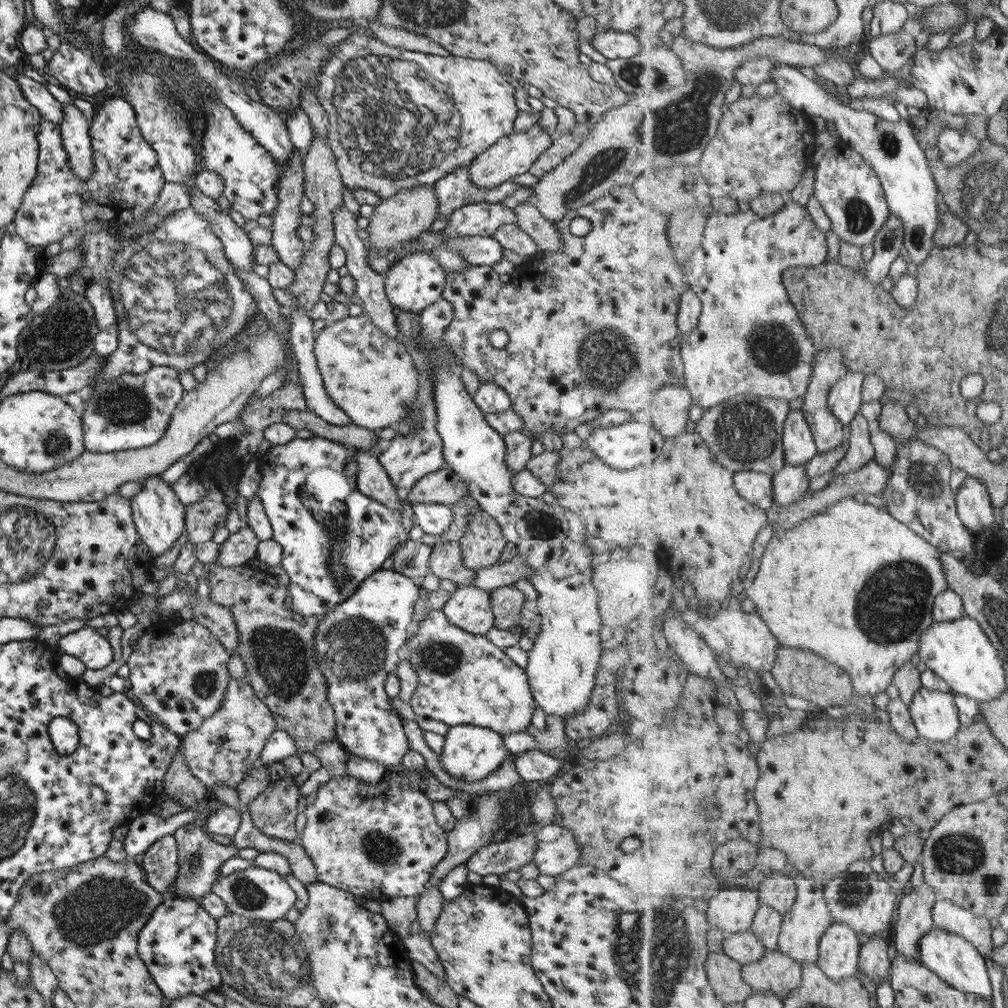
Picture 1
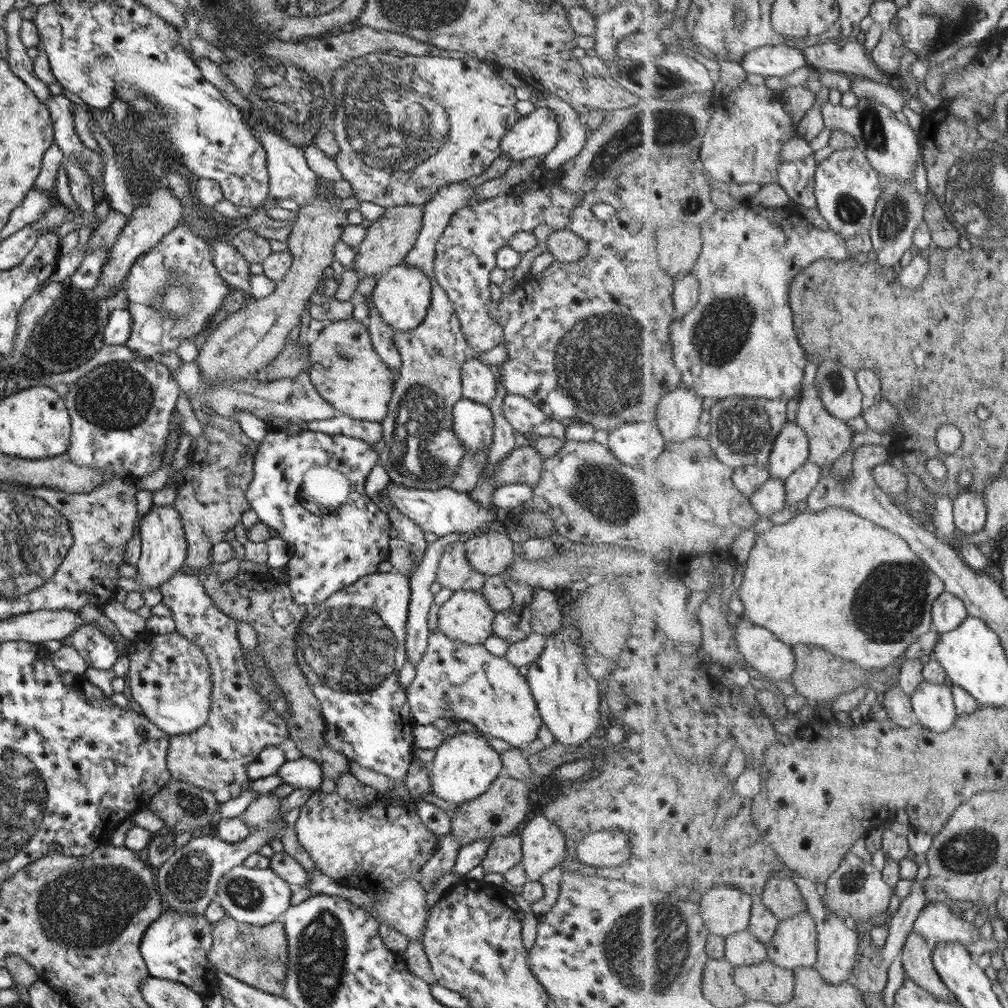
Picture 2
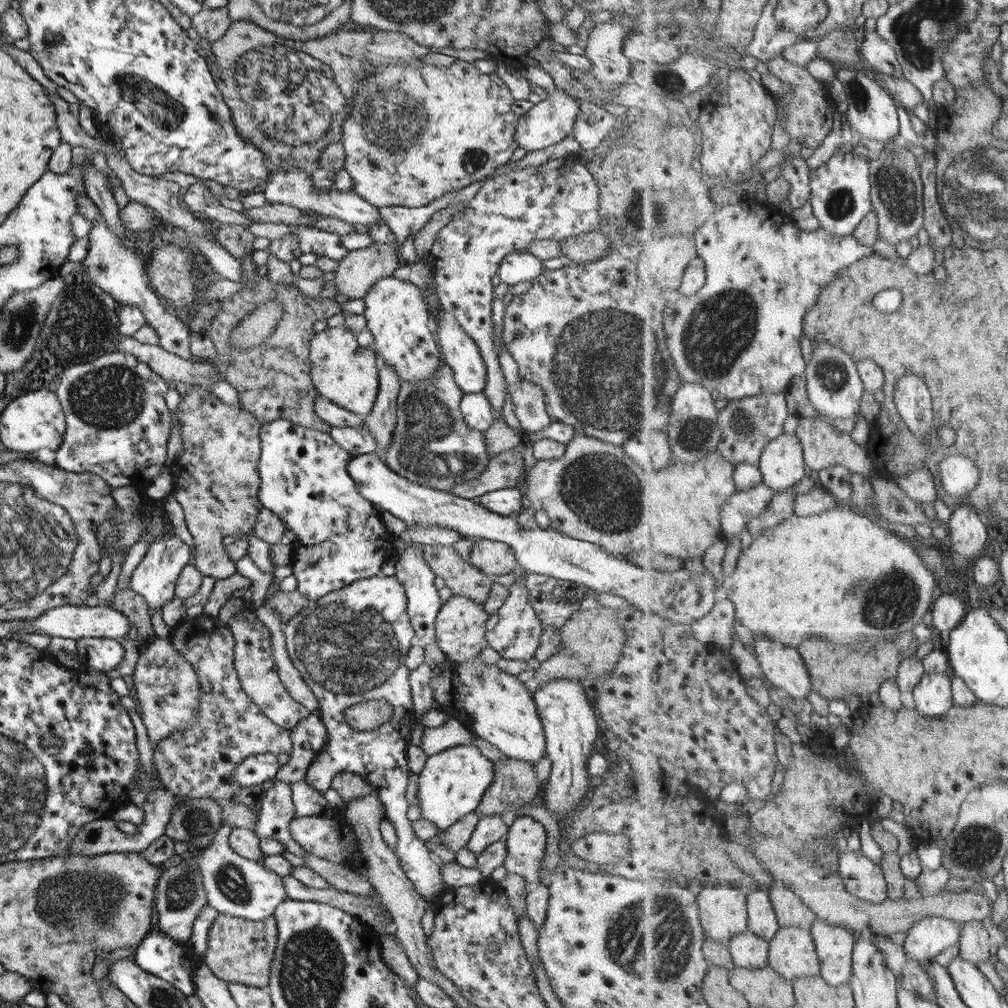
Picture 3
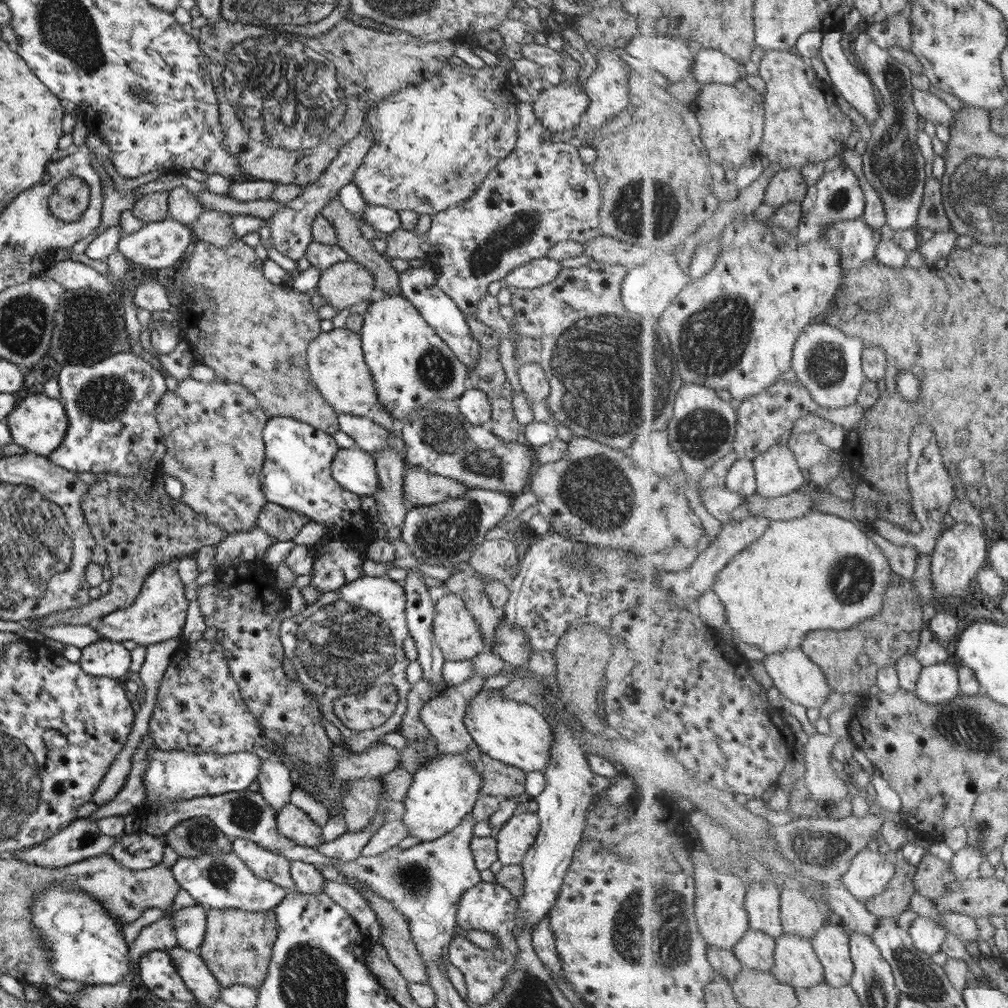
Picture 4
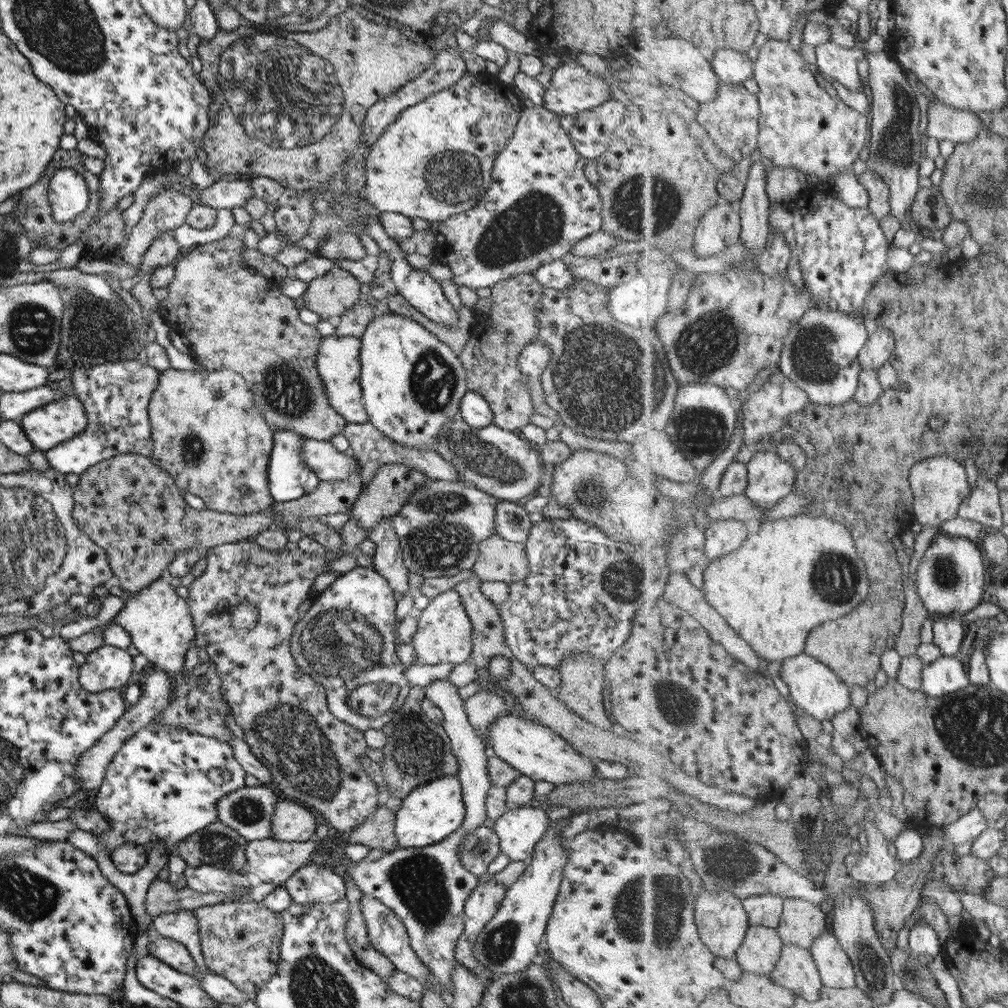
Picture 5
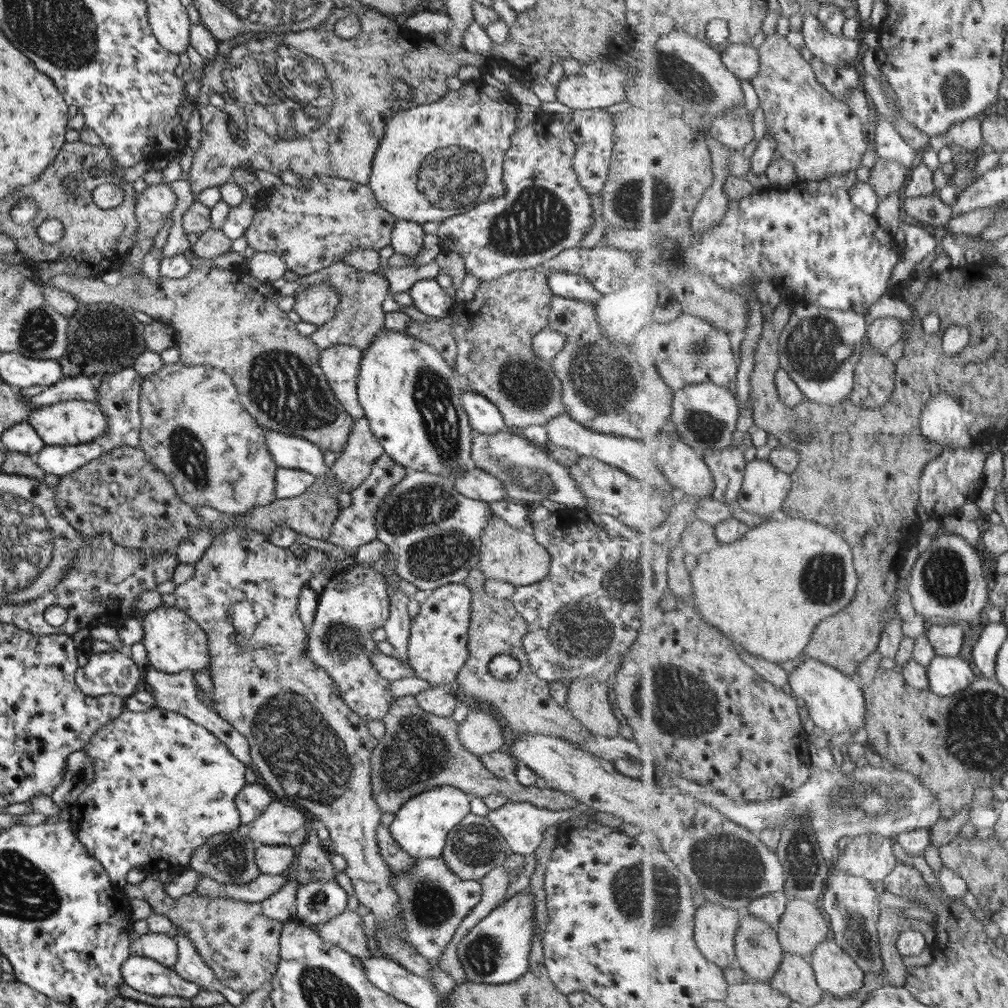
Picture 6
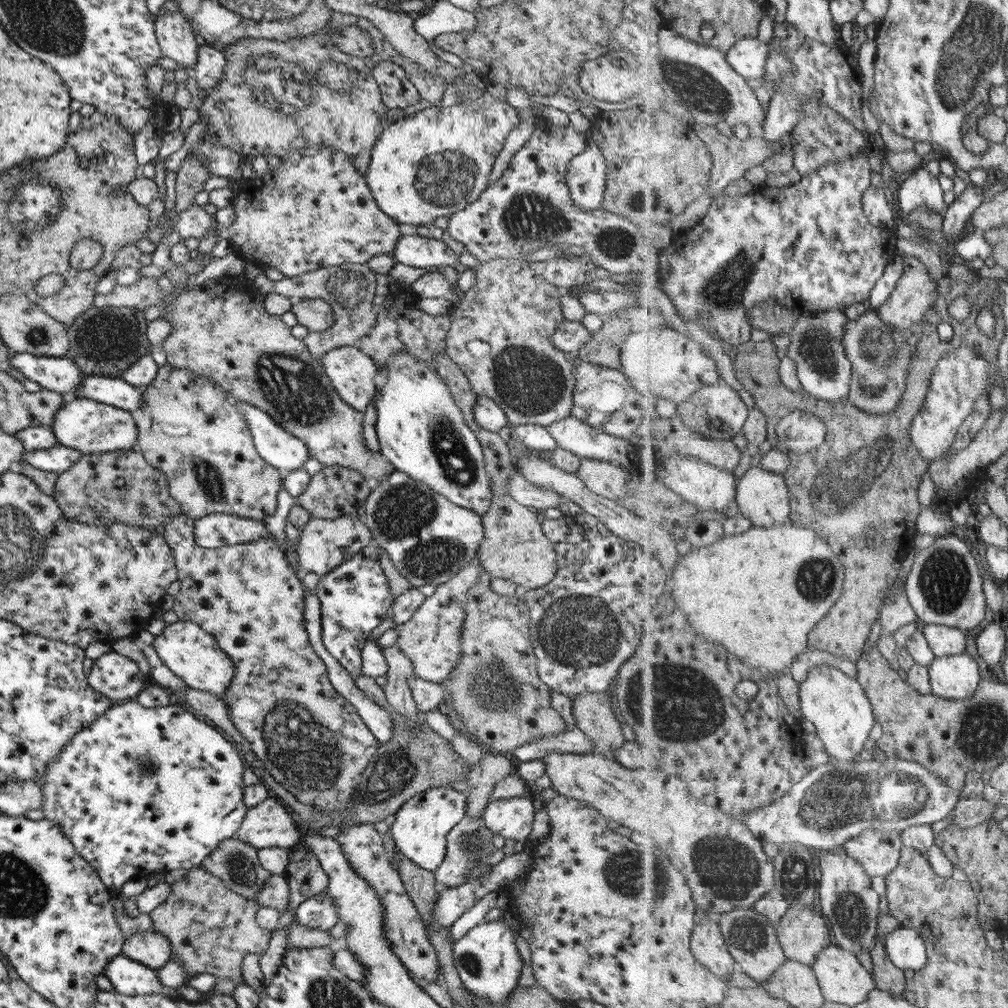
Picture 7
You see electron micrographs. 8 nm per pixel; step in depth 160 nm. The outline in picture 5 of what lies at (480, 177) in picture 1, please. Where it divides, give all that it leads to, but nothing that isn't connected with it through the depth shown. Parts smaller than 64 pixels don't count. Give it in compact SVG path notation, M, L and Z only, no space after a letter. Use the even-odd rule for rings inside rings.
M557 54L561 62L552 74L549 86L542 95L542 107L557 116L572 116L573 118L584 110L603 104L609 96L608 83L597 77L596 74L588 73L581 65L566 59L566 54Z

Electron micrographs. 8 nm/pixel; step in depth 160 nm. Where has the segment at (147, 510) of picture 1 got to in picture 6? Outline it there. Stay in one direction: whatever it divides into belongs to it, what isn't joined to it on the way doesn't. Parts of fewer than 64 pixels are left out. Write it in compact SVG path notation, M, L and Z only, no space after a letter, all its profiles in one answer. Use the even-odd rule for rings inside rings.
M155 606L151 611L135 610L135 621L139 621L143 629L143 639L140 641L147 653L147 661L151 668L166 674L179 674L189 670L191 674L199 674L201 670L209 672L209 655L207 655L207 637L205 629L200 628L190 617L176 607L164 608Z

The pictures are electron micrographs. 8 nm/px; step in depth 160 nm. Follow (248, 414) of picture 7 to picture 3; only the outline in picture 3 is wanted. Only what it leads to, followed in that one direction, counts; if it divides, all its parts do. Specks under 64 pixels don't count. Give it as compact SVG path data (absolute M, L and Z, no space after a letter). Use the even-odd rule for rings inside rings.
M375 452L367 454L356 454L352 456L346 466L349 476L353 479L359 494L372 502L375 507L386 510L389 514L396 516L406 525L412 526L444 526L449 530L454 530L465 536L475 536L480 539L492 540L495 542L503 542L512 548L514 559L517 567L520 567L526 573L542 574L557 580L565 580L567 582L575 582L583 584L592 590L598 592L606 592L612 595L620 596L625 606L632 607L637 611L657 611L659 617L665 619L670 618L671 622L679 625L693 625L696 621L703 619L715 605L715 578L706 570L704 573L692 574L689 568L680 568L678 572L661 571L656 568L646 569L639 568L626 560L613 558L610 554L604 553L597 545L592 542L580 541L569 538L561 533L551 529L529 529L523 531L515 521L515 515L501 516L489 509L484 509L482 504L475 500L461 498L455 493L449 491L440 491L430 489L414 482L408 481L406 478L395 474L387 468L381 456Z

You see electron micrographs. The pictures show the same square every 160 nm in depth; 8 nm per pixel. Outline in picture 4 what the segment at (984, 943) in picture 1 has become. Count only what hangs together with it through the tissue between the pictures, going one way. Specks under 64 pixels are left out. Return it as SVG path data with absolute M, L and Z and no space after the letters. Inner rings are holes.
M917 916L908 929L914 945L925 954L942 952L948 930L929 917Z

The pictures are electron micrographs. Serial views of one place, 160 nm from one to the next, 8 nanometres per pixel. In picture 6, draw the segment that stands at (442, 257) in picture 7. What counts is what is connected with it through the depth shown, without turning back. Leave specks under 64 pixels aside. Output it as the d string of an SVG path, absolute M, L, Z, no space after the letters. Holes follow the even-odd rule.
M395 220L390 232L390 246L395 253L410 256L413 261L424 244L422 235L422 225L413 221Z

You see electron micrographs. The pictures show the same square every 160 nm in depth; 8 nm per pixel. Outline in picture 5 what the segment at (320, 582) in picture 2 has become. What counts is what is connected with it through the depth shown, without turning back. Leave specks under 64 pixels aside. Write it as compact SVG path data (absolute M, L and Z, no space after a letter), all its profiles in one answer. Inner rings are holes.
M275 429L272 432L272 449L267 465L268 491L273 502L284 503L302 497L319 484L317 475L304 463L300 455L302 436L291 429Z

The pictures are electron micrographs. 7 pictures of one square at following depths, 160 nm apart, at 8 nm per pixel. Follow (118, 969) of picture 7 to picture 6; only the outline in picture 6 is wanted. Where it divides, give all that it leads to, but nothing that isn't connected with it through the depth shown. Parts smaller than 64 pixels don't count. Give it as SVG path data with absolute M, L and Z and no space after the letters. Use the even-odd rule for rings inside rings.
M130 955L120 966L123 983L149 996L193 998L201 989L194 982L183 980L171 967L150 958Z

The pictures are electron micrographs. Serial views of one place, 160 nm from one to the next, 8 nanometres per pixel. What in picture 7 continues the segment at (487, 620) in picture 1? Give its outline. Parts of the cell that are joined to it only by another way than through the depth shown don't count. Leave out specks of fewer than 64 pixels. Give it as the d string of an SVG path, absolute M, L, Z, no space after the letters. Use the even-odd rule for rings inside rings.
M477 552L469 564L460 568L449 580L435 586L434 592L426 596L421 605L413 611L409 621L398 628L395 645L412 662L415 677L431 683L443 683L451 669L458 664L459 634L463 623L463 606L466 603L466 592L473 586L482 566L478 563Z

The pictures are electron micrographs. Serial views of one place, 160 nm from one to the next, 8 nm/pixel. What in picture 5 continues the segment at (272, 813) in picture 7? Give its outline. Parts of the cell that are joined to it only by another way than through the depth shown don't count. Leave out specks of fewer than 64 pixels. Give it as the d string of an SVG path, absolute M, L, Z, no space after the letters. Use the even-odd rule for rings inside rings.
M292 800L277 801L270 822L270 838L281 842L300 843L315 831L315 819L308 808Z

